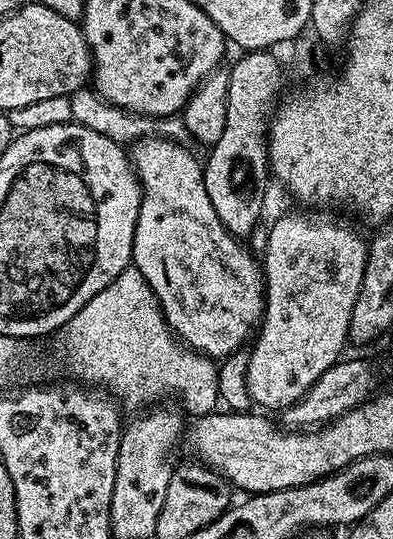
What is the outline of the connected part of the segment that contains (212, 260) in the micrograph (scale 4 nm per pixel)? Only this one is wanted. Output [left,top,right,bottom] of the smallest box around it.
[128,136,264,360]

